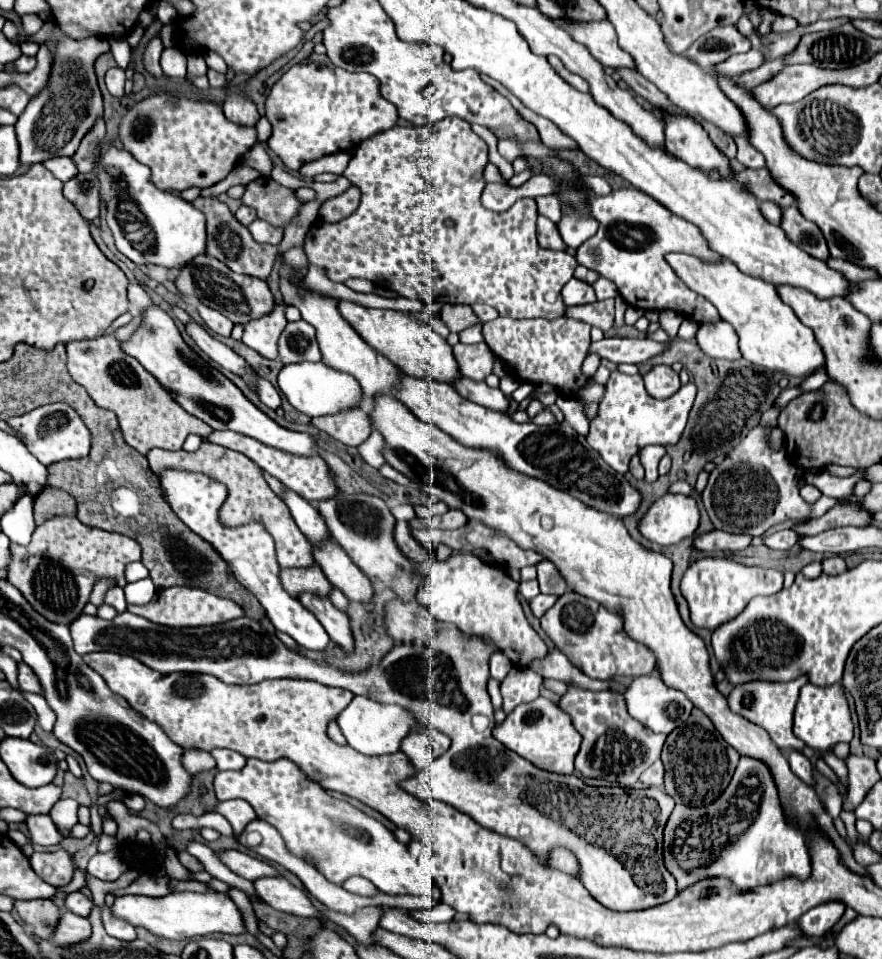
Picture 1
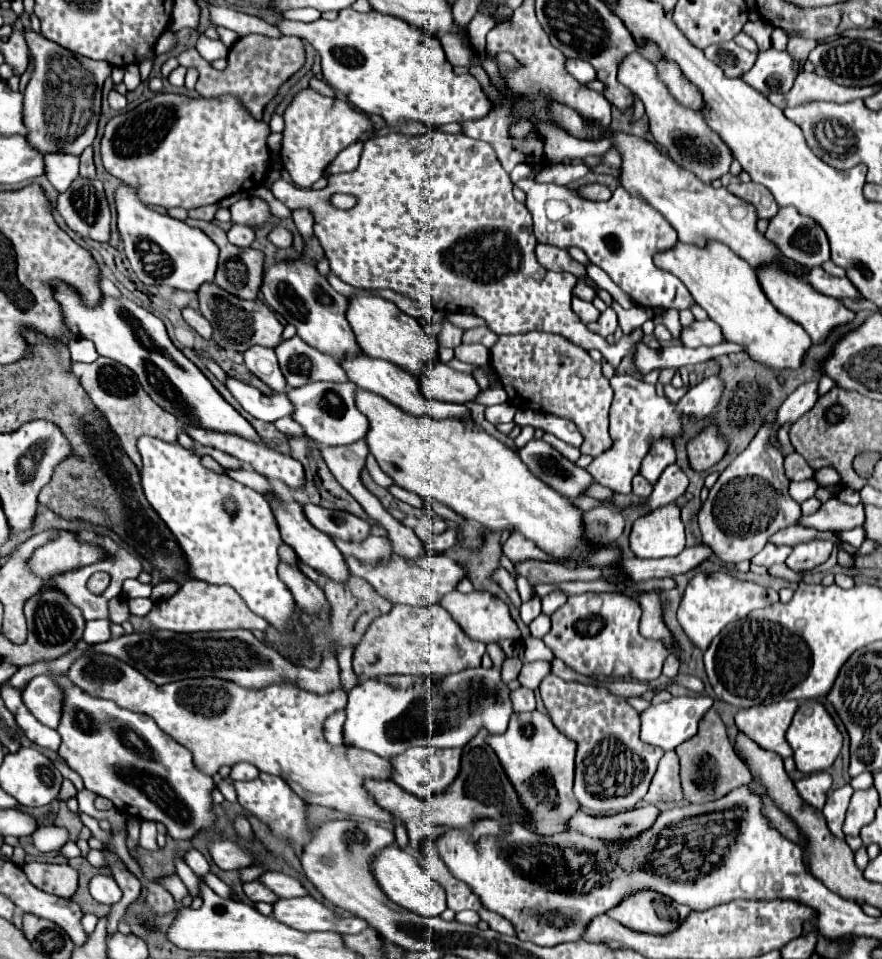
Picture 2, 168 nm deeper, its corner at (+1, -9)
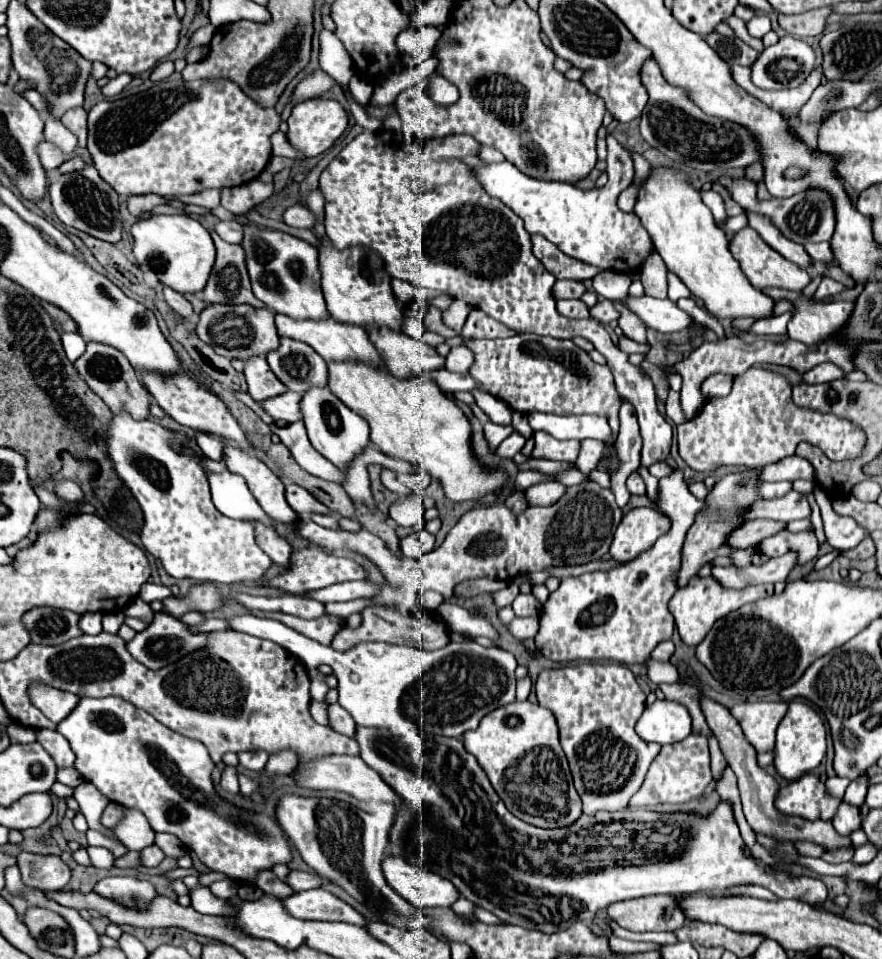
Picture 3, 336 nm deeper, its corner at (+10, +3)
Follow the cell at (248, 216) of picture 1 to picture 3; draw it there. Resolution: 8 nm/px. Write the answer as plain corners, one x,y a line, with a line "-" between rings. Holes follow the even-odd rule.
219,221
215,225
215,233
227,243
241,243
243,239
243,227
237,221

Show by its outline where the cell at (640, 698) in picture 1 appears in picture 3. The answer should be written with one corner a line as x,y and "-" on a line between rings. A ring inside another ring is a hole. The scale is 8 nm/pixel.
655,701
643,711
635,729
643,741
669,745
685,739
691,733
691,715
675,701

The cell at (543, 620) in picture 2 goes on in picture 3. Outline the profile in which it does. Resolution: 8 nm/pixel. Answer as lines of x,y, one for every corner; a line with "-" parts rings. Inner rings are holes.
517,617
507,625
507,629
519,641
533,639
539,631
539,617

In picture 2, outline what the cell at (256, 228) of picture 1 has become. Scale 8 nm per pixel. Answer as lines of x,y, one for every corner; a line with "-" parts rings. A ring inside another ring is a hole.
274,227
270,233
268,233
268,241
280,249
286,249
292,245
292,233
284,227

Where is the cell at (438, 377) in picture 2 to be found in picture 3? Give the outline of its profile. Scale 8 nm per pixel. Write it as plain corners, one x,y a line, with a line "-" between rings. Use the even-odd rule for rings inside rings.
367,327
367,335
377,351
381,351
385,367
395,377
429,375
431,371
445,367
445,359
437,355
435,347
415,341
401,331
387,327

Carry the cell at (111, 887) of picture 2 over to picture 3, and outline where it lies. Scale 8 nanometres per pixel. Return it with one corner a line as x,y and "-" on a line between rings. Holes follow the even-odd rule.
135,877
101,879
95,885
95,893
107,899
113,899
125,907
137,907
137,909
145,909
157,897
153,883
141,881

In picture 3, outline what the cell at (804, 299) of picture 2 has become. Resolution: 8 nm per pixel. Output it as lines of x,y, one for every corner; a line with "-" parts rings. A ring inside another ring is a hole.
743,227
741,231
737,231
733,235
733,239
729,241
729,251
733,253
733,257
739,261
743,273
747,275
747,279
751,281
753,287
763,289
763,287
785,287
785,289
805,289
809,285
809,275
805,269
793,265
791,261
787,261
783,255
779,255
775,249
771,249
757,231
753,231
751,227

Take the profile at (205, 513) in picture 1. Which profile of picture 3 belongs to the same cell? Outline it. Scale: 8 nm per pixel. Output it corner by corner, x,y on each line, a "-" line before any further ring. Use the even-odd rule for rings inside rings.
119,411
119,413
113,413
113,419
111,419
111,423
109,423
109,427
107,427
107,431
105,431
105,439
103,439
105,443
103,443
103,449
105,449
105,455
109,455
109,461
113,463
113,469
117,471
117,475
119,475
119,479
125,483
125,487
129,487
129,491
133,493
133,497
137,499
137,503
139,503
139,507
141,507
141,511
143,511
143,527
141,527
141,541
143,541
143,545
145,545
145,549
155,557
155,559
159,559
161,563
163,563
163,567
165,567
165,571
171,575
171,577
175,577
175,579
195,579
195,581
211,581
211,583
221,583
221,585
231,585
231,583
237,583
237,581
259,581
261,577
263,577
263,573
271,567
271,559
257,547
257,543
255,543
255,535
253,535
253,525
251,523
247,523
247,521
235,521
235,519
229,519
229,517
225,517
225,515
221,515
217,509
215,509
215,505
213,505
213,501
211,501
211,493
209,493
209,481
207,481
207,471
215,471
215,473
219,473
219,471
225,471
227,467
225,467
225,463
223,461
211,461
211,459
205,459
205,457
199,457
199,455
195,455
195,457
191,457
189,453
193,453
193,449
185,443
187,439
185,439
185,435
183,433
171,433
169,429
165,429
165,427
161,427
159,423
155,423
155,421
135,421
127,411
-
171,443
177,443
177,445
183,445
189,453
177,453
177,451
173,451
173,447
171,447

